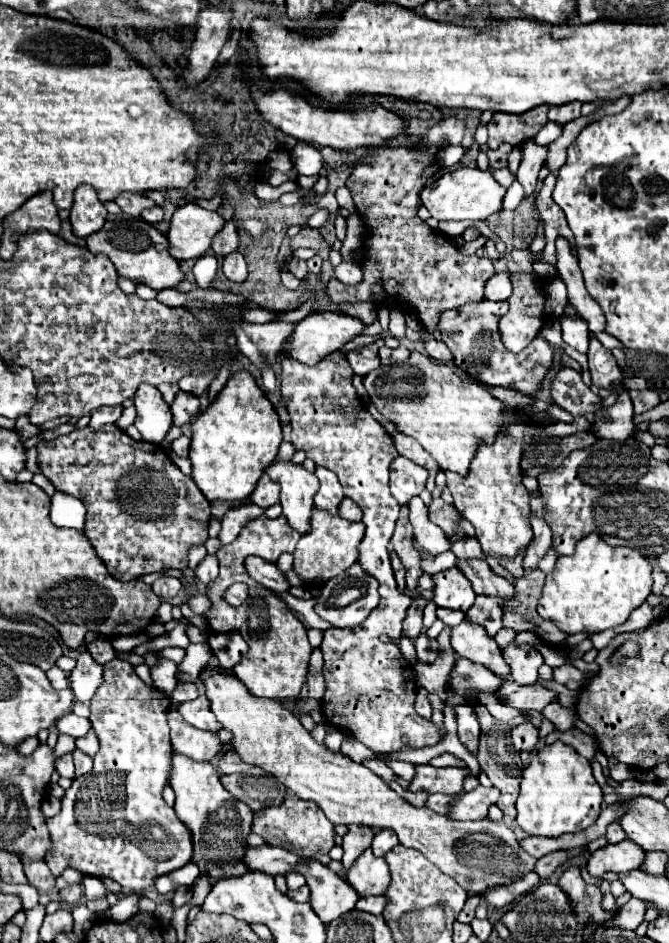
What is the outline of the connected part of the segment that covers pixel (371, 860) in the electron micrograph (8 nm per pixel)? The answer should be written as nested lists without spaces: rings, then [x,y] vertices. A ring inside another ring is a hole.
[[[368,848],[348,870],[346,874],[348,884],[360,894],[384,894],[386,886],[390,884],[390,870],[384,858],[376,858]]]

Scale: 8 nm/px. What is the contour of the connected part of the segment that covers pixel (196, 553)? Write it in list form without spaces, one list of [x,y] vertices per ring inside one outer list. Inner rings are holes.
[[[196,545],[190,548],[188,553],[188,567],[194,570],[197,565],[203,560],[206,556],[207,551],[204,545]]]

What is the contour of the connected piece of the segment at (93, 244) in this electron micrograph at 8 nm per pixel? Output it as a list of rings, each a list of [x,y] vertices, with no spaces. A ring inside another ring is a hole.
[[[142,218],[106,220],[102,230],[86,238],[86,246],[92,254],[106,254],[114,262],[118,274],[130,278],[136,284],[148,284],[154,290],[164,290],[184,282],[184,272],[180,270],[178,260],[172,258],[168,250],[168,238]]]

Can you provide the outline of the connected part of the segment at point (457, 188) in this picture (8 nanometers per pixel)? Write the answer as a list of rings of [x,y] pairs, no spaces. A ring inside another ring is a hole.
[[[462,166],[442,174],[432,186],[424,186],[420,200],[436,220],[486,220],[492,212],[500,210],[506,190],[492,178],[492,172]]]

